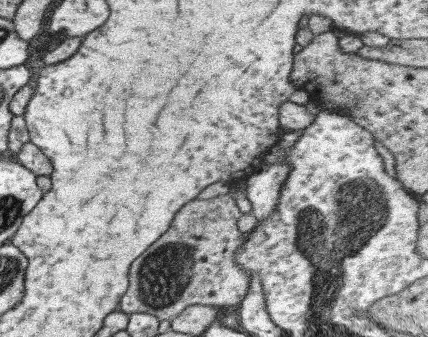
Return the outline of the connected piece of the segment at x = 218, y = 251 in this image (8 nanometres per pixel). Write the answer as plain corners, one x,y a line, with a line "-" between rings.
246,179
239,182
231,182
230,189
225,195
214,197
213,199
190,201
186,207
182,207
176,212
173,223
170,224
168,231
142,253
130,269
130,287
124,293
120,300
119,307
122,312
131,313
149,313
155,315
160,321
172,320
182,310
194,303
206,305
212,301
212,306
216,305
238,305
244,300
248,288
250,288
249,274
246,270
240,268
236,262
236,251
244,243
247,234
240,232
236,226
238,218
243,214
237,207
233,192
245,192

